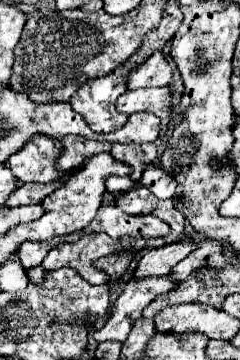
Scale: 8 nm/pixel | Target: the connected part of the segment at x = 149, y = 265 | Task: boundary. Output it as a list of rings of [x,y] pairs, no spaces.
[[[186,239],[184,243],[164,245],[158,249],[146,249],[136,257],[136,265],[130,271],[132,279],[146,279],[146,277],[166,277],[176,263],[180,263],[192,249],[192,239]]]

